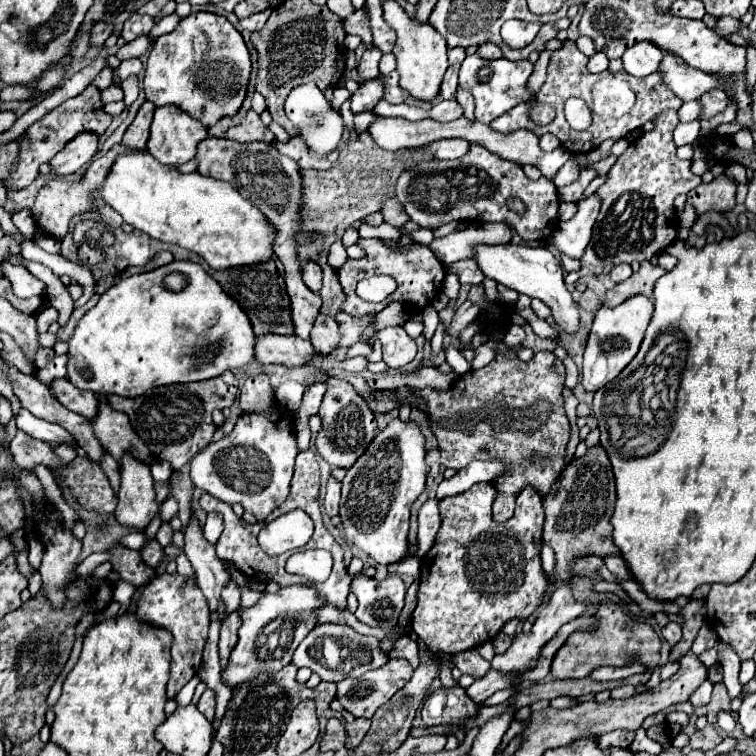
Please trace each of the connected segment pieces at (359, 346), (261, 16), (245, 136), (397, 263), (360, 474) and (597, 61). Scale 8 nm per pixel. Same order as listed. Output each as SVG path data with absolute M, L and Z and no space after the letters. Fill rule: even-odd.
M377 333L368 339L368 341L359 341L348 348L347 358L352 358L358 355L368 356L373 351L374 342L377 340Z
M272 9L262 11L262 13L254 13L254 15L246 17L246 19L240 19L240 25L242 25L242 29L248 29L248 31L260 31L264 27L266 19L270 17L270 13L272 13Z
M248 111L246 121L242 125L228 129L228 139L234 139L238 143L254 143L254 141L270 143L274 141L274 133L260 121L258 113Z
M402 237L400 243L402 243L402 251L392 251L392 249L384 247L378 239L360 239L358 245L368 251L368 257L358 259L358 261L348 259L348 261L342 265L342 269L338 269L340 285L342 285L344 293L346 293L346 299L344 299L342 307L340 307L344 313L348 313L348 315L352 315L352 317L358 317L358 315L360 315L360 317L368 317L368 315L380 313L386 305L390 305L390 303L394 303L394 301L404 303L406 309L412 309L412 307L414 307L414 311L422 311L422 309L426 309L426 307L432 303L432 299L440 293L442 283L444 283L444 279L446 279L446 273L444 273L444 269L442 269L442 263L434 257L434 253L432 253L428 247L424 247L424 245L420 245L420 243L414 243L410 237ZM372 275L390 275L390 277L394 277L396 283L398 283L396 293L390 295L390 297L388 297L386 301L382 301L382 303L368 303L368 301L364 301L364 299L360 299L360 297L356 295L356 283L358 283L360 279L366 279L366 277L372 277Z
M394 419L384 431L376 435L370 443L366 453L348 469L342 481L342 503L340 503L340 517L344 523L346 539L368 553L380 565L396 565L406 559L410 553L408 549L408 519L410 519L410 505L418 499L418 495L426 487L426 449L424 449L424 435L414 421L400 421ZM380 493L388 493L388 501L380 499Z
M596 53L594 57L590 57L590 63L588 63L588 71L590 73L602 73L608 69L608 57L604 53Z

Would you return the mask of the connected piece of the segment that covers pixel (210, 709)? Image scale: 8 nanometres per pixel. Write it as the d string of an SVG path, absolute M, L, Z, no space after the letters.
M206 689L200 703L198 703L198 711L212 723L214 721L214 711L216 711L216 693L212 689Z

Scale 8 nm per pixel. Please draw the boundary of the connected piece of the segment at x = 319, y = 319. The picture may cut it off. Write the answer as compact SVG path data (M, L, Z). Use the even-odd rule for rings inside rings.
M316 315L310 333L310 343L314 345L314 349L324 355L330 355L336 349L338 339L340 339L338 323L334 319L328 319L326 315Z

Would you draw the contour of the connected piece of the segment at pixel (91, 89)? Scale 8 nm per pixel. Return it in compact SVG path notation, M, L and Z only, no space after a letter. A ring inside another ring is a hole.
M88 85L80 95L66 99L60 107L56 107L54 111L50 111L46 117L42 117L40 121L36 121L32 127L28 127L28 131L22 135L22 145L20 145L20 159L16 159L16 163L12 165L12 175L8 181L4 181L6 191L20 191L24 187L28 187L36 177L38 177L38 167L42 163L48 163L58 151L62 151L66 147L66 143L70 139L74 139L78 133L96 133L102 135L108 125L112 123L112 117L104 111L104 103L100 99L100 89L94 85Z

